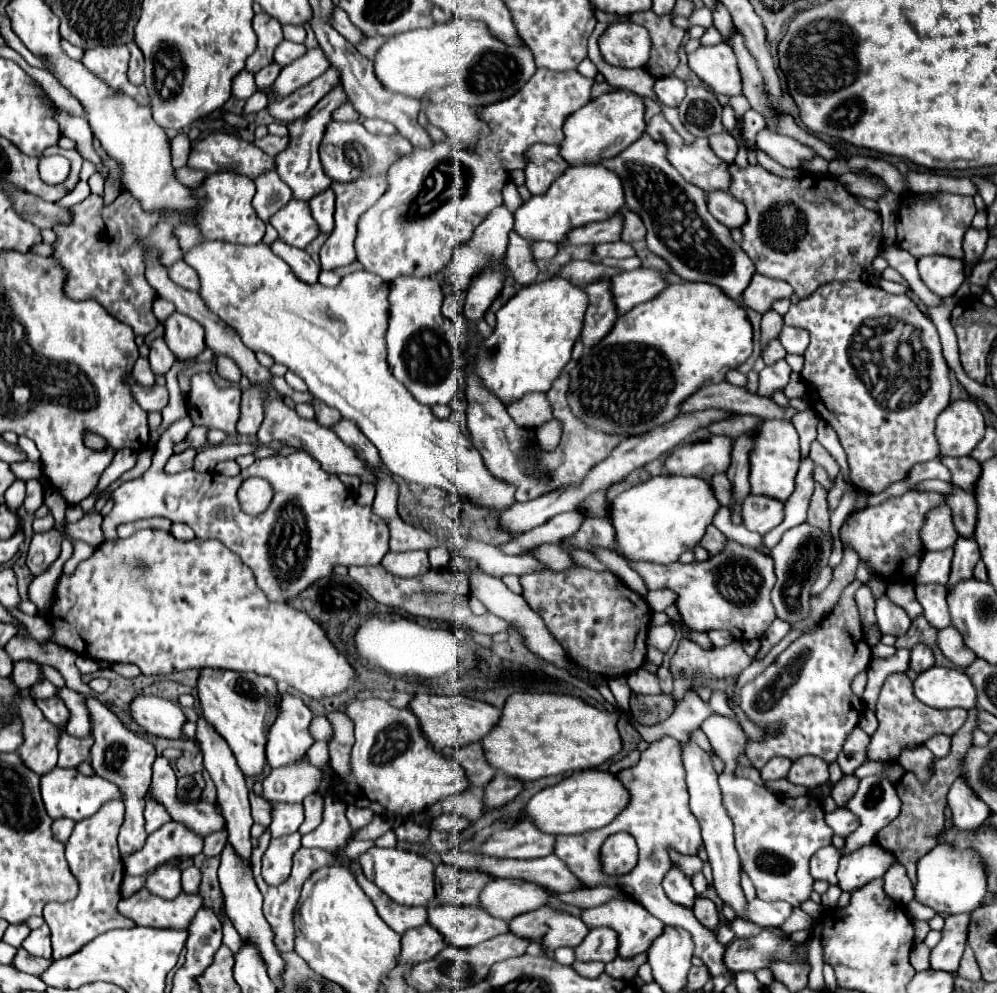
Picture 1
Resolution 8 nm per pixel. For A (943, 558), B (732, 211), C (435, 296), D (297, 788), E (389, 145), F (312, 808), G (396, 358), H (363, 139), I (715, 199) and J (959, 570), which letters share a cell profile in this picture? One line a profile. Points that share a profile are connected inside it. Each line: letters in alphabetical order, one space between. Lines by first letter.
A
B I
C G
D
E H
F
J

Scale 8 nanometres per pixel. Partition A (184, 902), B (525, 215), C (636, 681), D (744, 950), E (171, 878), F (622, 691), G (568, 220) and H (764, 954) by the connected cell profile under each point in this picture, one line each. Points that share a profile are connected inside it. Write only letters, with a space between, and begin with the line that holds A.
A
B G
C
D H
E
F

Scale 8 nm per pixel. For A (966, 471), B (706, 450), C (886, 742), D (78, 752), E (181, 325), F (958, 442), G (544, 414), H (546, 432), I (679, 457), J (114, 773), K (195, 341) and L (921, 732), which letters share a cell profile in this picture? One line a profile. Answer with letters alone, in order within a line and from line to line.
A
B I
C L
D
E K
F
G
H
J

